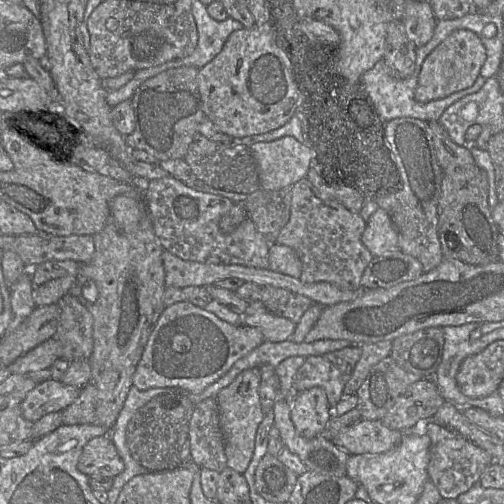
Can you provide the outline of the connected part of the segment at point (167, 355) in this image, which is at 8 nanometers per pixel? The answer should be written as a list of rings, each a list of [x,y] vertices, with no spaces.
[[[189,302],[173,304],[163,310],[150,334],[133,375],[132,385],[140,391],[181,388],[198,394],[264,341],[258,328],[229,324]]]

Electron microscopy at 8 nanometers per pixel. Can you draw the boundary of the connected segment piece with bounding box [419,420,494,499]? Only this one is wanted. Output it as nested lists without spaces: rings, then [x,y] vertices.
[[[434,421],[424,422],[419,429],[430,438],[427,473],[442,499],[456,499],[460,494],[467,492],[479,482],[482,473],[494,461],[480,447]]]

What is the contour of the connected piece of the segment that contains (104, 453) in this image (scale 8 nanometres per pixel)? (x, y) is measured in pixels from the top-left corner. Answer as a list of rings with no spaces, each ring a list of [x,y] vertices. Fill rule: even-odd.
[[[109,436],[96,437],[83,447],[77,469],[87,476],[114,478],[124,470],[124,463]]]

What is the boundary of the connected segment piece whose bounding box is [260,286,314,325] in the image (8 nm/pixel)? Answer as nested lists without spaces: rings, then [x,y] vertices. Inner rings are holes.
[[[263,286],[261,302],[274,315],[287,318],[296,325],[314,303],[310,298],[287,289]]]

